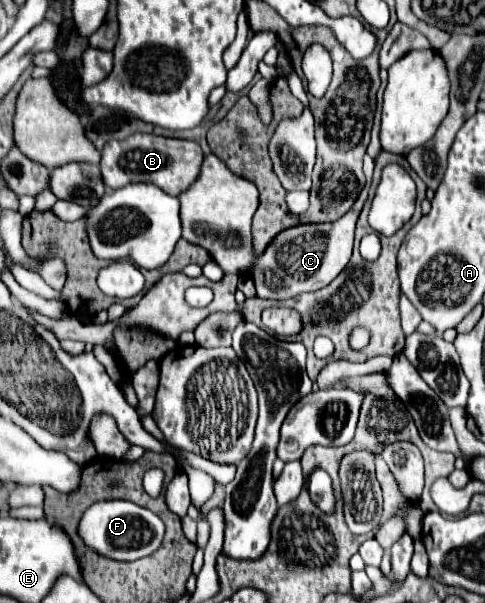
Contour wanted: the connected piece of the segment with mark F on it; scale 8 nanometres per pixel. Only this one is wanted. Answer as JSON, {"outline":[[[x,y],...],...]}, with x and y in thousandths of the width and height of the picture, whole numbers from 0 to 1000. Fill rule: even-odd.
{"outline":[[[210,829],[190,836],[169,856],[161,879],[169,896],[202,919],[252,932],[276,932],[313,922],[334,905],[338,889],[334,862],[305,842],[293,842],[264,829]]]}

